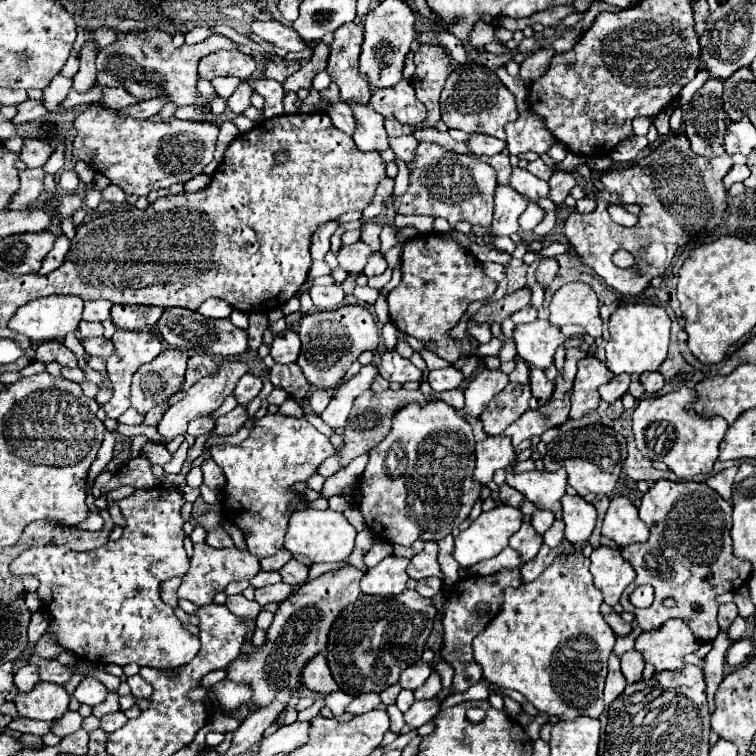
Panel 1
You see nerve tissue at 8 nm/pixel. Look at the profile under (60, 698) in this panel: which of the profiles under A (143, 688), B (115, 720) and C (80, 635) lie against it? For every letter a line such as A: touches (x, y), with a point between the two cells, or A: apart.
A: apart
B: apart
C: apart

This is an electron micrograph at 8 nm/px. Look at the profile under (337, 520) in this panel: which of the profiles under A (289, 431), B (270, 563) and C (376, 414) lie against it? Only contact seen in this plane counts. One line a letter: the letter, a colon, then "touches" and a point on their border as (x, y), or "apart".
A: touches (287, 528)
B: touches (288, 551)
C: apart

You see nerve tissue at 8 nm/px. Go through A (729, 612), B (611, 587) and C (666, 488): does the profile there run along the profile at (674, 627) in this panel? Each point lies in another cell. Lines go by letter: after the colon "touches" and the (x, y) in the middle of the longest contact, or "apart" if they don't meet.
A: apart
B: apart
C: touches (680, 620)

